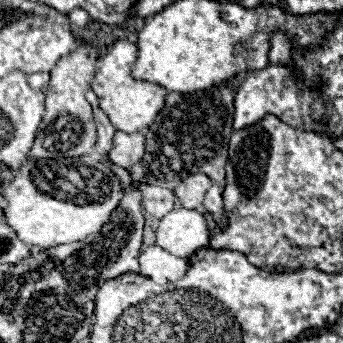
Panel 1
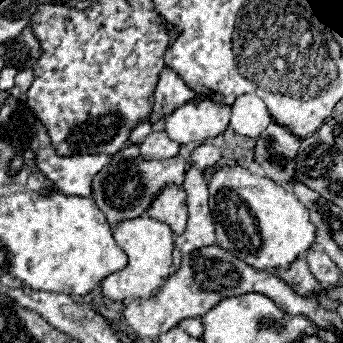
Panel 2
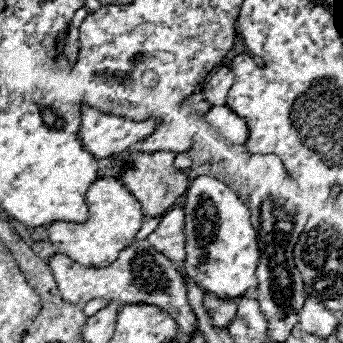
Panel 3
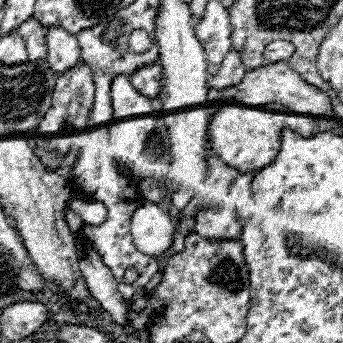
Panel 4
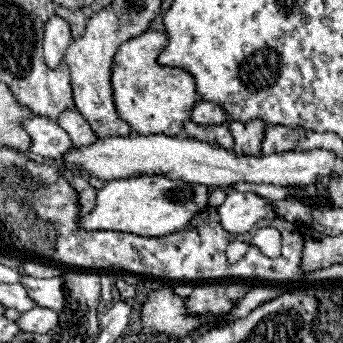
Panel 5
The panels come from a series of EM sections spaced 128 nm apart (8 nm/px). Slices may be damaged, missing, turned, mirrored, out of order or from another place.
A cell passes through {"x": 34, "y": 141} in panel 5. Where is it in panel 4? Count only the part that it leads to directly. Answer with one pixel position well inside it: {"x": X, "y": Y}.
{"x": 213, "y": 33}

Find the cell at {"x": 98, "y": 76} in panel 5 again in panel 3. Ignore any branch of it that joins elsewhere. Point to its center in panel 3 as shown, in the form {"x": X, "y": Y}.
{"x": 141, "y": 274}

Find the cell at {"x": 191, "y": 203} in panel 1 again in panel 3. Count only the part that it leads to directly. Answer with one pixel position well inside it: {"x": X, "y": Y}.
{"x": 172, "y": 134}

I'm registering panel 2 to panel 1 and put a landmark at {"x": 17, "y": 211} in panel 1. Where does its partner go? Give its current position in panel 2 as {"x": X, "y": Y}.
{"x": 309, "y": 253}

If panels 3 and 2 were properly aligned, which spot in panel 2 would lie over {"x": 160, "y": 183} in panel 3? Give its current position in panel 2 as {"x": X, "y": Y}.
{"x": 162, "y": 188}

